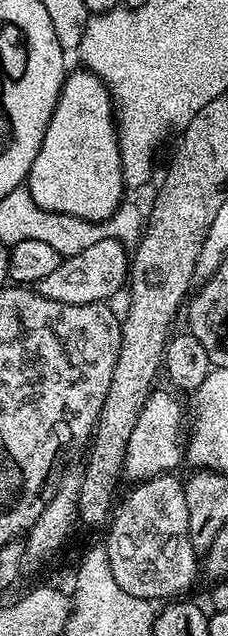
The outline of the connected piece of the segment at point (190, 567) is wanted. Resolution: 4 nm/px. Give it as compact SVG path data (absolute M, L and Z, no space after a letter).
M163 475L137 482L133 488L123 499L122 506L119 509L117 506L109 522L110 534L104 540L112 579L116 579L128 595L136 595L145 601L158 603L163 599L181 598L189 594L186 592L200 577L200 557L188 535L186 486L174 475Z

